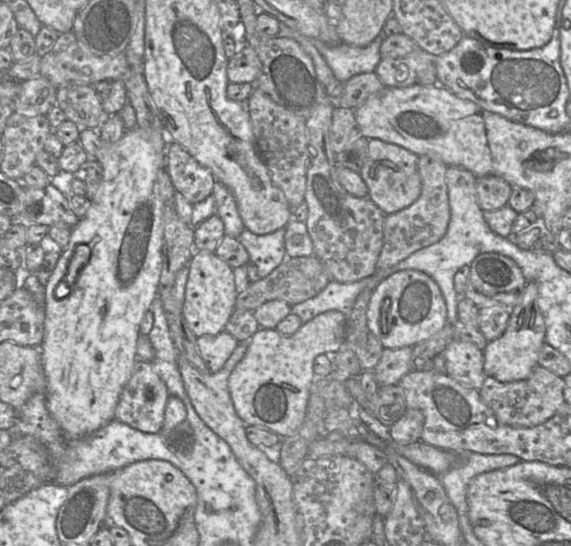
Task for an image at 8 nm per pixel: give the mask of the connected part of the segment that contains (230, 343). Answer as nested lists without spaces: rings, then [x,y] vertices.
[[[227,330],[216,335],[203,335],[197,338],[197,348],[211,372],[219,371],[228,360],[239,341]]]

